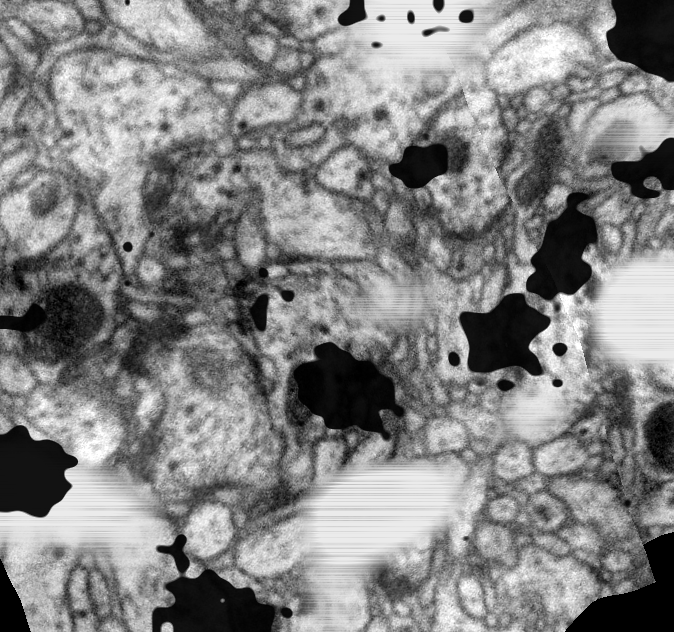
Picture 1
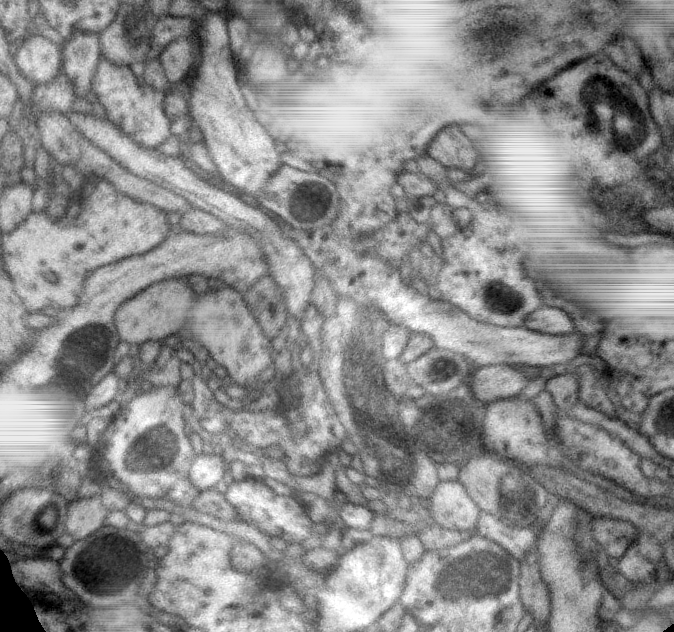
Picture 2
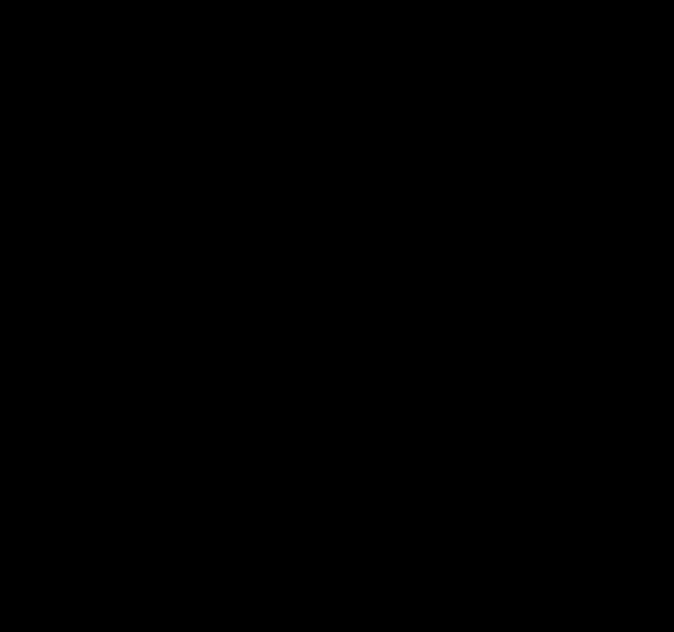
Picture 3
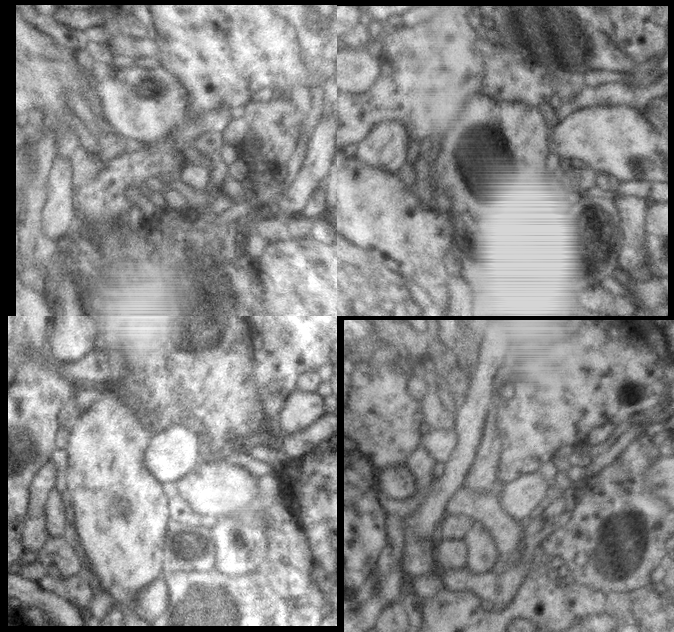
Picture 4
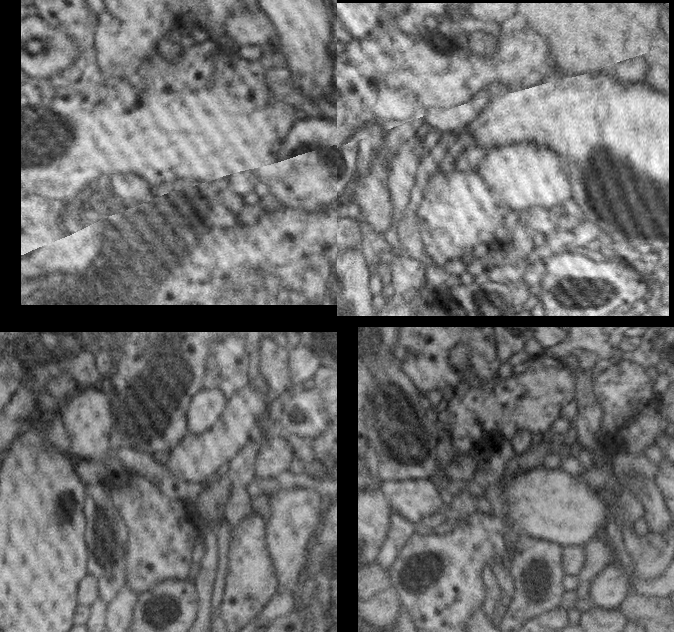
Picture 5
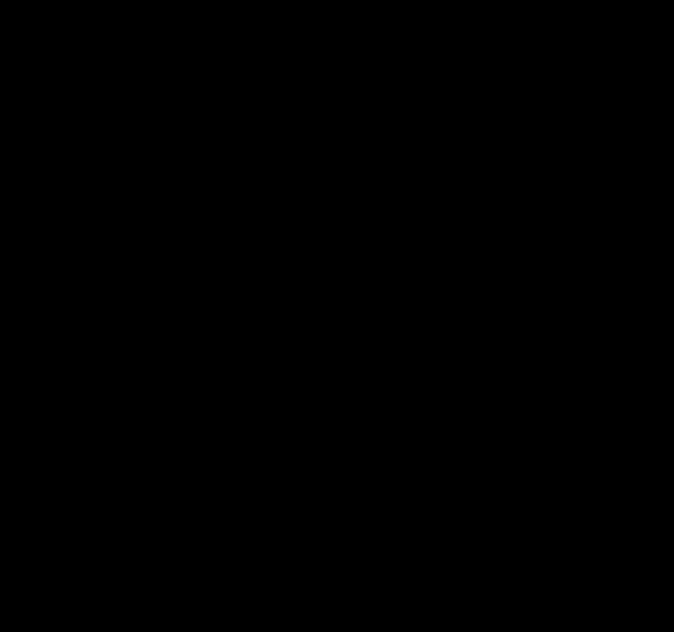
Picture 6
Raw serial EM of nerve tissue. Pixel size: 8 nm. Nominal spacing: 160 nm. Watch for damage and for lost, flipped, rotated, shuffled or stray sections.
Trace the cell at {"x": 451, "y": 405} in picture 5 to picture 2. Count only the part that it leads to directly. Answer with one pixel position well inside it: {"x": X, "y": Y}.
{"x": 274, "y": 515}

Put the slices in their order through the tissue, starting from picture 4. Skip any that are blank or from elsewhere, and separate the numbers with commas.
4, 1, 5, 2

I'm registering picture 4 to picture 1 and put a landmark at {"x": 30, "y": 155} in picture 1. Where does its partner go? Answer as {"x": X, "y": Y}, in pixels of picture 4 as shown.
{"x": 122, "y": 50}

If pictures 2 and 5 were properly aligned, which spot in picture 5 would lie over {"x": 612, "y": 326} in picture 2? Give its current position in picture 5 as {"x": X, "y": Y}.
{"x": 155, "y": 462}

